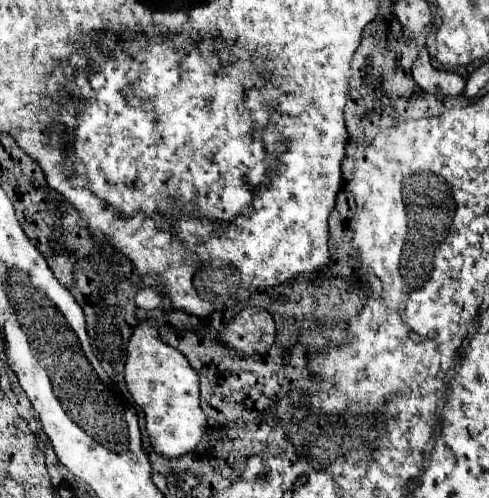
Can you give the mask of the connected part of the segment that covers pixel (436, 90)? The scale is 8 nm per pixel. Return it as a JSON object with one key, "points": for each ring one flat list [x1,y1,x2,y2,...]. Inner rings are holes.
{"points":[[422,50,418,60,412,66,412,76,416,84,428,92,428,94,440,94,440,96,458,96,464,92,466,80,454,72,436,70,430,64,428,50]]}

